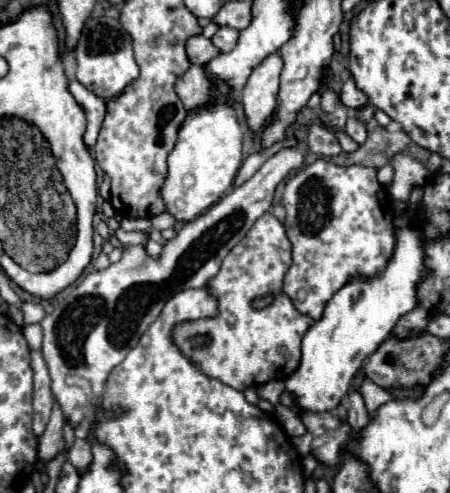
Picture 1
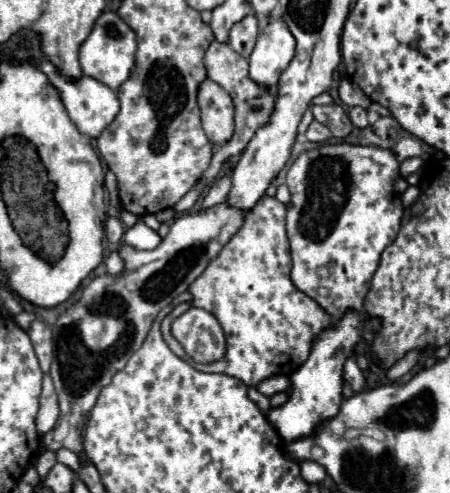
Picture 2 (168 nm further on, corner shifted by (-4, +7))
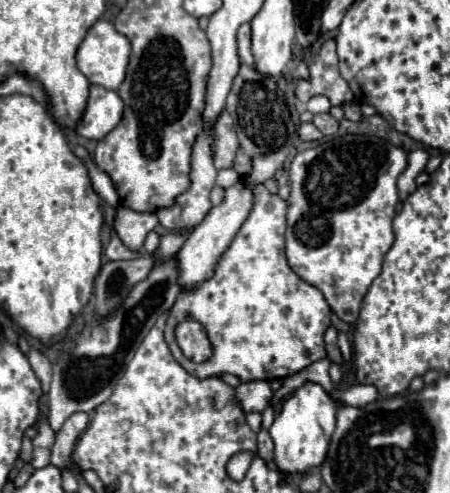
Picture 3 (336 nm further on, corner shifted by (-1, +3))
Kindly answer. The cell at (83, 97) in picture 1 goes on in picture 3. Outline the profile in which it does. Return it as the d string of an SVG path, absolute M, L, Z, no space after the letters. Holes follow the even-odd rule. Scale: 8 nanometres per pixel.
M91 86L87 110L77 126L77 134L91 140L101 140L109 134L123 116L123 100L115 90Z

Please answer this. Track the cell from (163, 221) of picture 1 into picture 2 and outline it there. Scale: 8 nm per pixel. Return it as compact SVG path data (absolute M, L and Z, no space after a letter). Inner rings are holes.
M212 40L212 44L208 46L208 50L206 50L206 54L204 54L204 66L206 66L208 78L214 80L216 84L220 84L220 86L232 96L232 100L234 100L234 112L236 112L236 116L234 116L236 128L234 128L234 134L232 134L230 140L226 140L224 144L214 146L214 156L212 156L212 162L210 162L210 166L208 166L208 170L204 172L204 178L172 208L176 214L184 214L186 210L190 210L190 208L196 204L196 200L198 200L200 194L202 194L202 190L204 190L208 184L212 184L212 182L220 176L224 160L228 160L228 158L240 154L240 152L248 146L248 142L252 140L254 132L256 132L260 126L264 126L264 124L268 122L268 118L270 118L270 114L272 114L272 110L274 110L274 98L272 98L272 92L274 92L274 90L266 90L266 88L260 88L258 84L254 84L254 82L250 80L250 76L248 76L248 60L242 58L238 52L234 52L228 44L220 44L218 40Z

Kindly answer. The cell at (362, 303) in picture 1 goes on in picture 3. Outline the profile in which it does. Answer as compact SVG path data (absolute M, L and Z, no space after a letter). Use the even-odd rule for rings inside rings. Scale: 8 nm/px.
M307 382L299 390L295 390L283 402L269 430L275 442L273 454L277 470L283 474L305 474L313 468L319 468L325 460L325 452L329 450L329 440L335 430L335 414L337 414L335 402L319 384Z

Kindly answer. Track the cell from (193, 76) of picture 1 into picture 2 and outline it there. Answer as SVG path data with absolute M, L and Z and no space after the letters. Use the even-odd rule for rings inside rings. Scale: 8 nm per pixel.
M206 78L198 88L198 106L202 114L202 128L212 144L228 140L234 132L234 104L228 92Z

